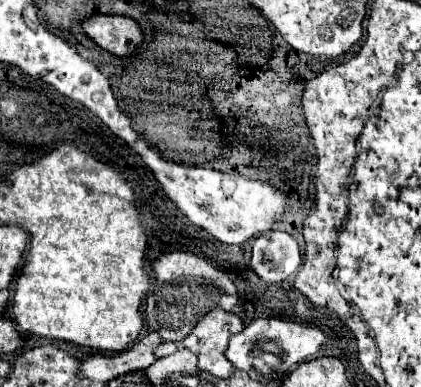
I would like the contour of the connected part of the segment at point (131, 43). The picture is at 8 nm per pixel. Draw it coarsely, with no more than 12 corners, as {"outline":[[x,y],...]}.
{"outline":[[90,16],[84,34],[114,56],[142,42],[126,16]]}

